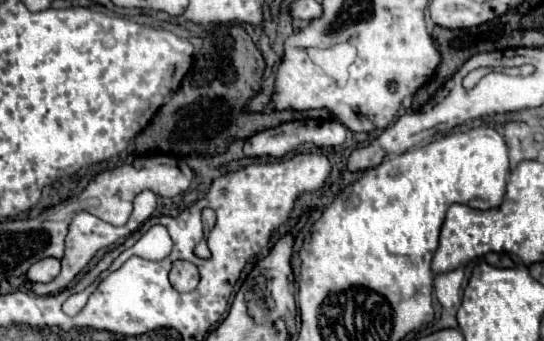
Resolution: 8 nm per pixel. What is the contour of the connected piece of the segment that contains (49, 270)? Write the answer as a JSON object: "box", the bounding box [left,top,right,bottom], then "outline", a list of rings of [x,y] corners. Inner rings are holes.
{"box":[27,258,61,282],"outline":[[[43,258],[27,270],[27,278],[31,282],[51,282],[59,274],[59,270],[61,270],[61,264],[57,258]]]}

